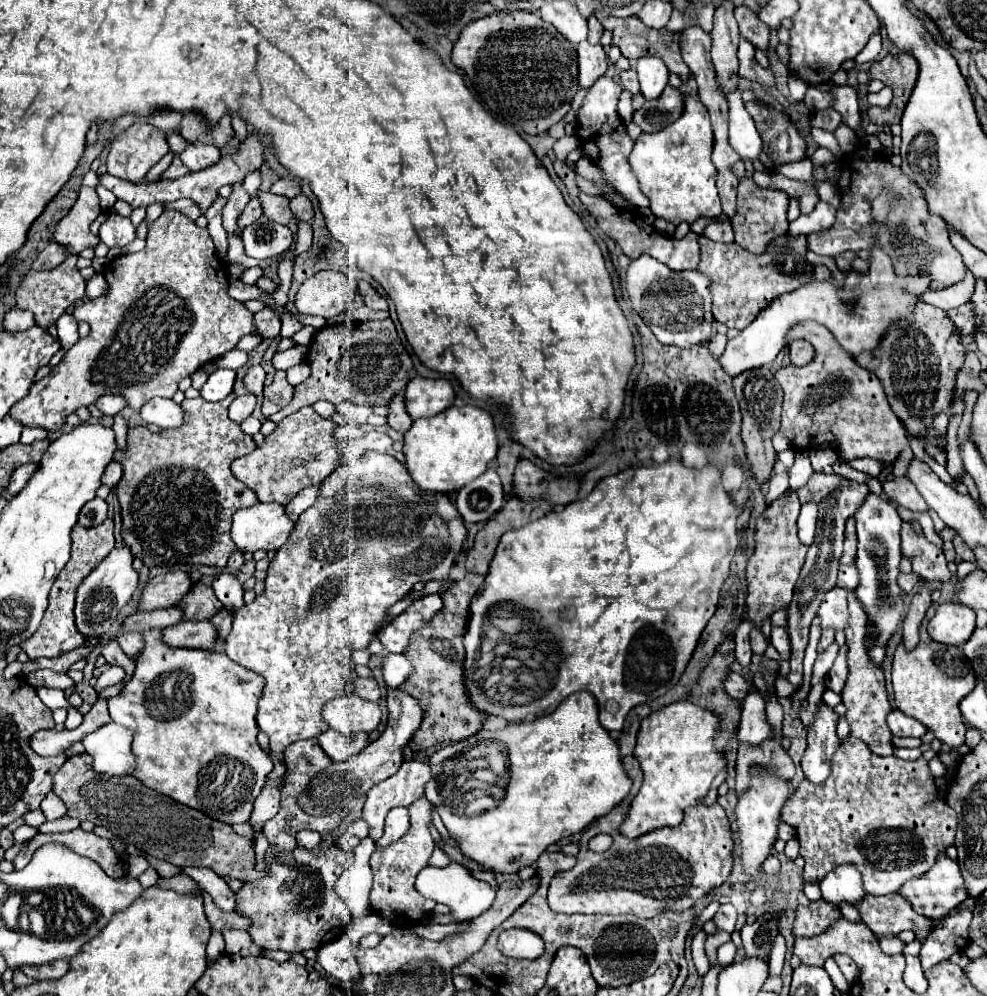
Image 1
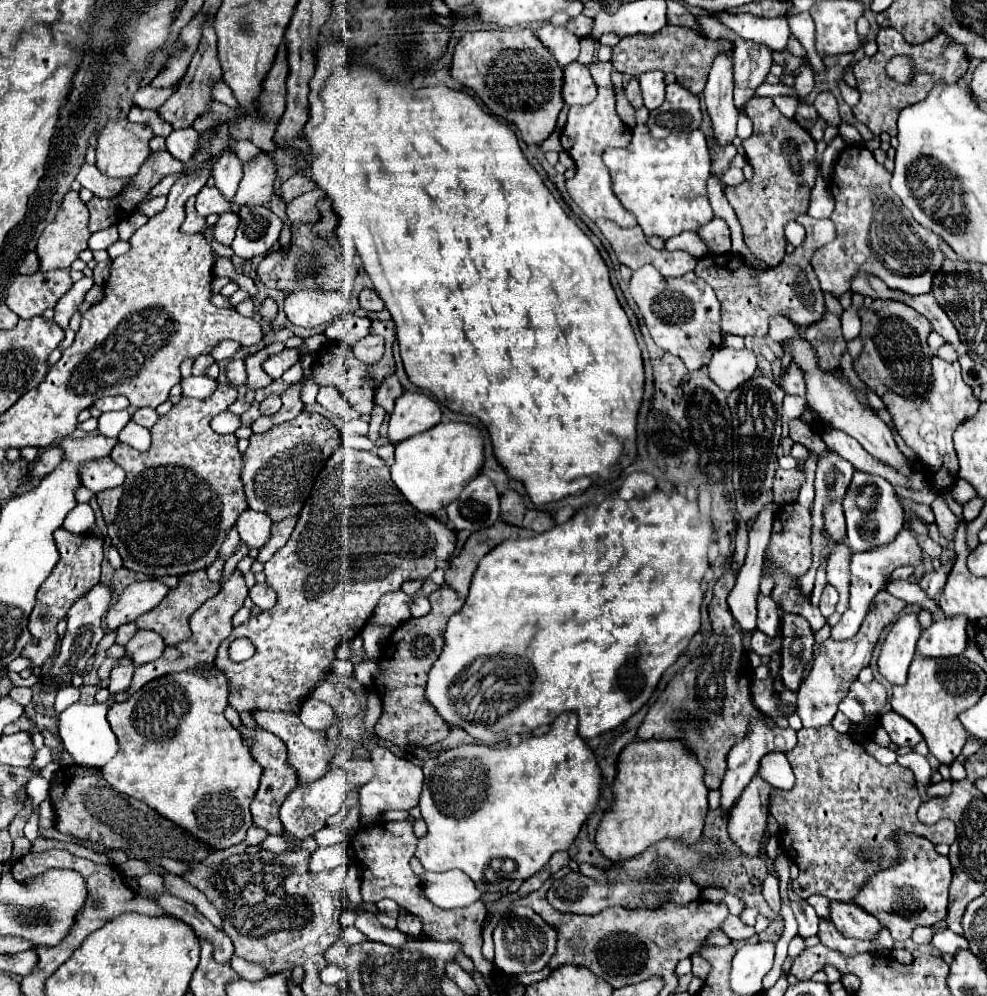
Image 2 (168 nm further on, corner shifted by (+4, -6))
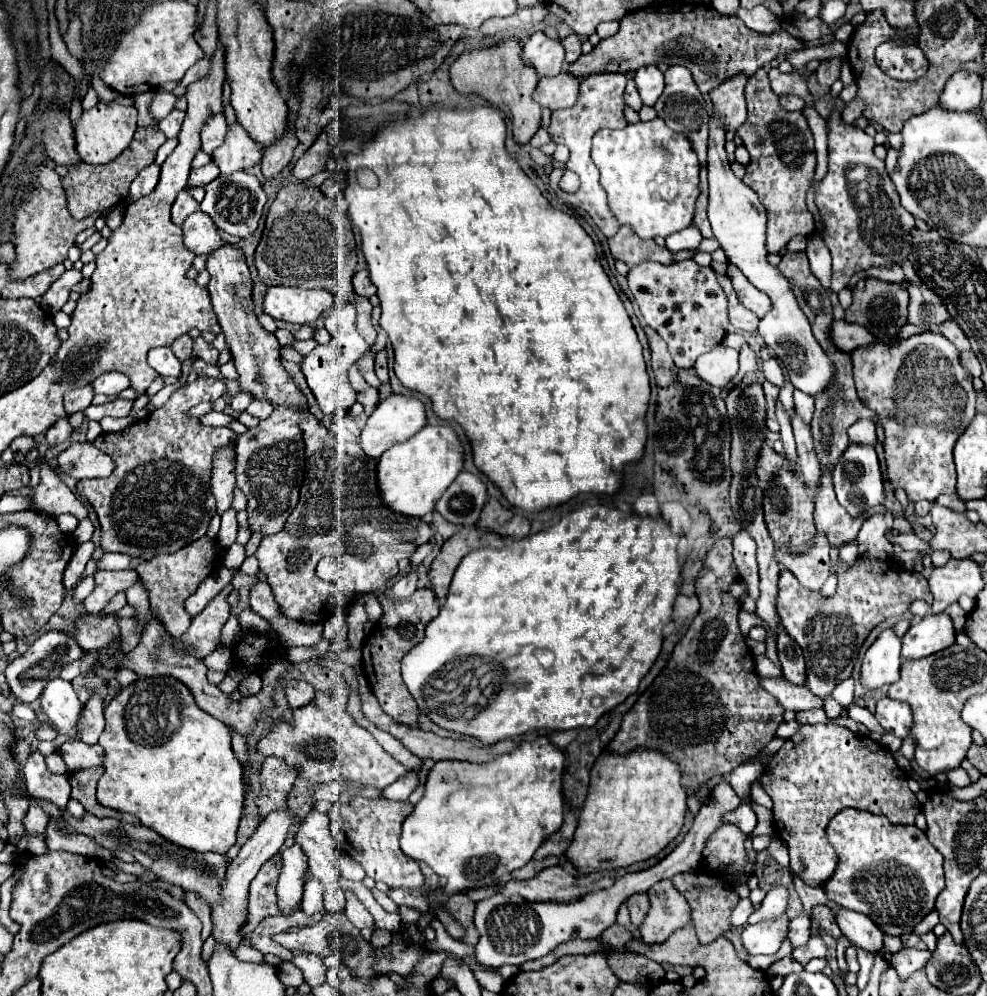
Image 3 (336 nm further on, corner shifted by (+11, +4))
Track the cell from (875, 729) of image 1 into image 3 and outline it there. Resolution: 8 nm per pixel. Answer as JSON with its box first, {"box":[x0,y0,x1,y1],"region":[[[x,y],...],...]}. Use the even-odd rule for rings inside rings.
{"box":[814,466,888,548],"region":[[[822,466],[822,478],[820,478],[820,486],[814,492],[814,502],[816,502],[816,510],[814,510],[816,528],[824,530],[830,538],[830,544],[834,544],[836,548],[840,548],[848,540],[854,540],[856,534],[860,532],[862,522],[872,514],[888,512],[884,505],[880,505],[870,508],[857,518],[852,518],[836,500],[828,466]]]}

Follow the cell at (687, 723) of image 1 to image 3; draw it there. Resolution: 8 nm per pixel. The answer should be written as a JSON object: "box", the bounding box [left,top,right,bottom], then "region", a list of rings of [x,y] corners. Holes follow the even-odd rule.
{"box":[564,748,686,876],"region":[[[646,748],[634,750],[628,756],[602,754],[590,770],[588,796],[574,832],[574,840],[570,842],[564,856],[582,876],[590,876],[598,870],[618,870],[636,862],[644,862],[662,852],[678,836],[684,824],[684,814],[686,792],[680,786],[680,770],[664,754]]]}

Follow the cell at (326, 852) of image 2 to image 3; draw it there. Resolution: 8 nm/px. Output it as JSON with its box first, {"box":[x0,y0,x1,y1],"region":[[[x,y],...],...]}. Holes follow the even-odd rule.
{"box":[278,845,308,916],"region":[[[298,845],[287,848],[280,856],[282,870],[278,874],[278,910],[282,916],[290,916],[300,910],[308,858]]]}

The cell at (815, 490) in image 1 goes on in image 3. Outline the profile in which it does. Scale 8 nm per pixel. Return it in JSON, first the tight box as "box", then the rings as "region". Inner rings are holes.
{"box":[756,446,784,484],"region":[[[762,446],[760,448],[760,458],[756,462],[756,474],[758,474],[758,480],[762,484],[766,482],[772,482],[772,476],[776,474],[776,470],[782,466],[784,458],[780,454],[776,454],[770,446]]]}

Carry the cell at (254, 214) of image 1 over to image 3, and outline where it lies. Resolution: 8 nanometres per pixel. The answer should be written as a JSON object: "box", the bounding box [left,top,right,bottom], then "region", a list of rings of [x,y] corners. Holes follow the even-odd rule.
{"box":[182,210,224,254],"region":[[[200,210],[186,218],[186,222],[182,224],[182,236],[184,248],[194,254],[208,254],[224,244],[224,240],[216,232],[212,218],[208,218],[208,214],[202,214]]]}

